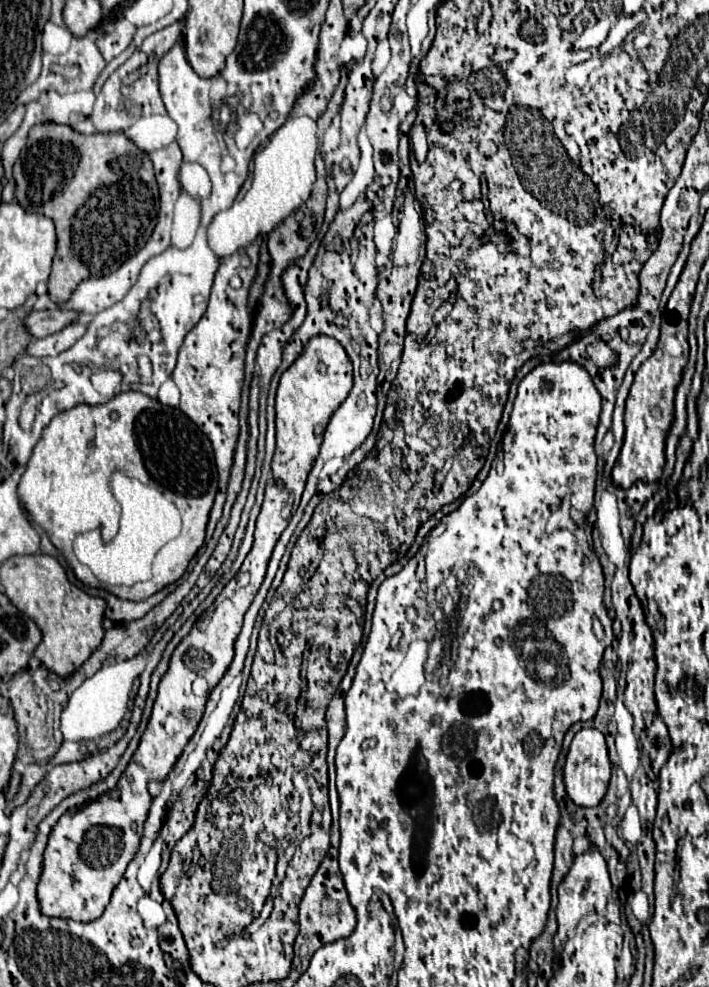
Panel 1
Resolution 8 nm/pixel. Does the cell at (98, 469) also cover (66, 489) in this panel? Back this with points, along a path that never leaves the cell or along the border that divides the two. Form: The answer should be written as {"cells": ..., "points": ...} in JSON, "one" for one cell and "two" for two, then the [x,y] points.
{"cells":"one","points":[[84,481]]}

